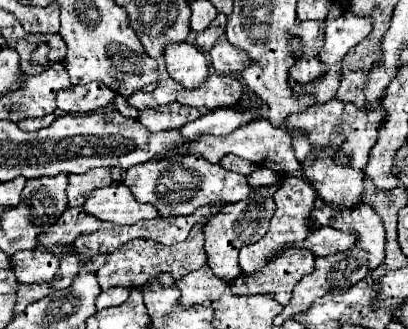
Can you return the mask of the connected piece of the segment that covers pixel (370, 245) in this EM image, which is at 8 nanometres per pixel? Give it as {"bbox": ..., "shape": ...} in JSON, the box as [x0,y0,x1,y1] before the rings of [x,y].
{"bbox":[312,201,386,269],"shape":[[[316,201],[316,209],[312,213],[312,219],[318,223],[318,225],[328,225],[328,227],[334,227],[334,229],[340,229],[340,231],[346,231],[346,233],[356,233],[356,245],[364,251],[368,251],[368,267],[370,269],[376,269],[382,265],[384,261],[384,247],[386,247],[386,231],[384,231],[384,225],[380,221],[380,217],[376,215],[376,211],[368,205],[358,205],[354,209],[344,209],[340,211],[340,207],[328,207],[324,201]]]}

